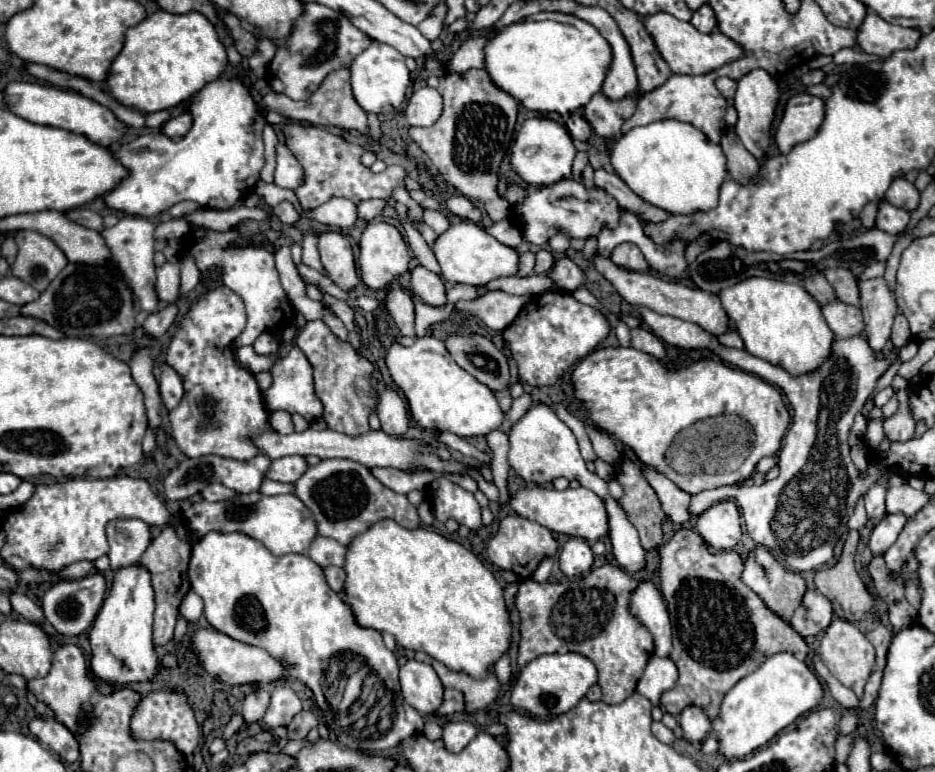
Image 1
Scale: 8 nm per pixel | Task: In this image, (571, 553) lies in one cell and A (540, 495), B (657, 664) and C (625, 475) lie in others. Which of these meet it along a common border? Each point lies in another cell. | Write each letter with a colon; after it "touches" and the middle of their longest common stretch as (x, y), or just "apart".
A: touches (582, 538)
B: apart
C: apart

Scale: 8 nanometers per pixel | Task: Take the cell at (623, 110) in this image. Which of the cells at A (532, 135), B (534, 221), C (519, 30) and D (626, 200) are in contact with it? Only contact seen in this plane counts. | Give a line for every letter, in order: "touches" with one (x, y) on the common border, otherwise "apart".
A: apart
B: apart
C: touches (590, 98)
D: apart

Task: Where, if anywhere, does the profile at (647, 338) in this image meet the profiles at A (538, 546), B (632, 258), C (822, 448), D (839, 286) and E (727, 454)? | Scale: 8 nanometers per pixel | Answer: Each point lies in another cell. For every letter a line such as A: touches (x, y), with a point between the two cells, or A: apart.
A: apart
B: apart
C: touches (654, 334)
D: apart
E: touches (645, 352)

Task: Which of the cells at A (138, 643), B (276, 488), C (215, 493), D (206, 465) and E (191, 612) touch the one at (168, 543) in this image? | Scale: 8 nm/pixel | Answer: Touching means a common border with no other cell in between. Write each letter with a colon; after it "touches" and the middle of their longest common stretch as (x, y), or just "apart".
A: touches (154, 600)
B: apart
C: apart
D: apart
E: touches (181, 600)

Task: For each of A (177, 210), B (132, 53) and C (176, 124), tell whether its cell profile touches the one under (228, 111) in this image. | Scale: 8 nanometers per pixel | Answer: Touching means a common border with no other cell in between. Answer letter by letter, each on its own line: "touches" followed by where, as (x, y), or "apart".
A: touches (184, 200)
B: touches (204, 84)
C: touches (191, 122)

